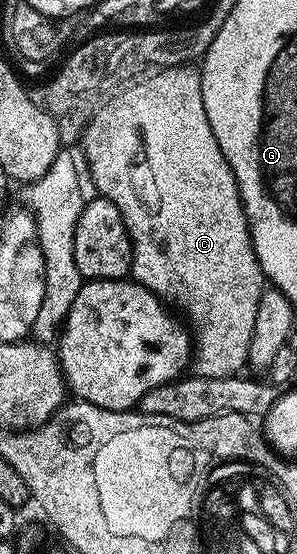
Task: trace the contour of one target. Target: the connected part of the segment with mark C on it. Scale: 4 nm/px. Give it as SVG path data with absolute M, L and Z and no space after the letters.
M187 64L158 68L146 77L127 85L98 107L81 136L82 154L98 189L95 191L112 200L124 216L134 246L130 265L133 281L187 314L192 331L193 373L199 378L233 378L247 369L248 344L252 344L256 308L260 308L264 289L264 275L256 260L236 176L220 152L220 144L216 144L212 124L208 124L201 73Z

